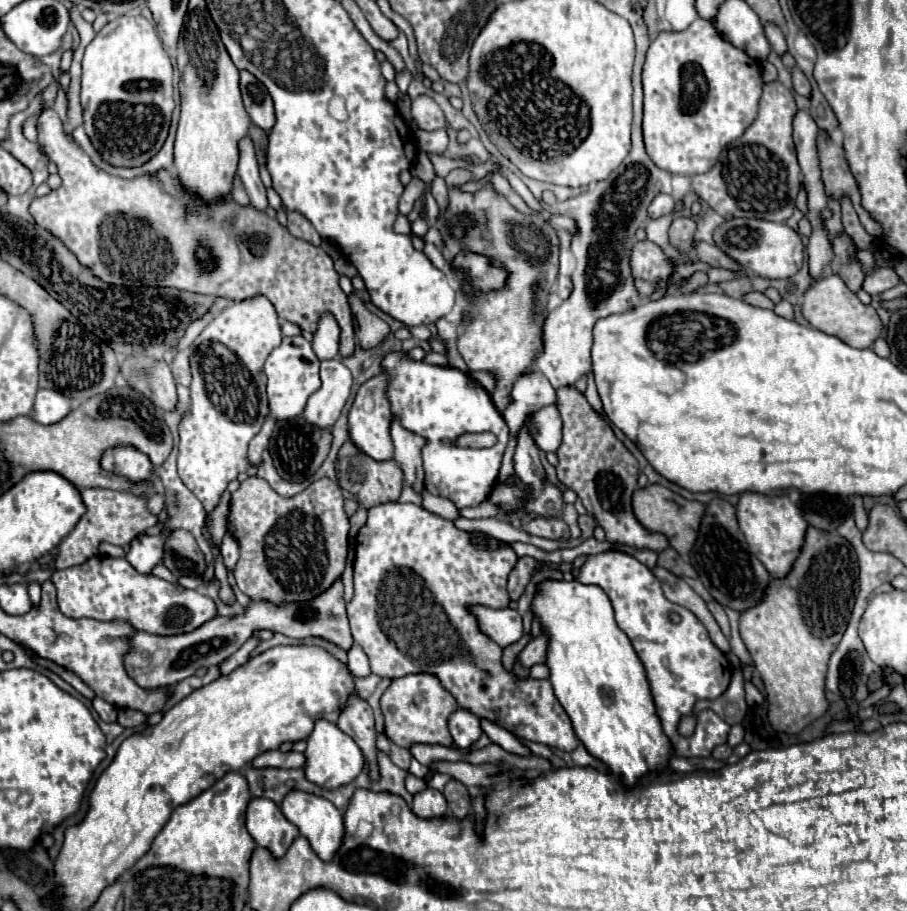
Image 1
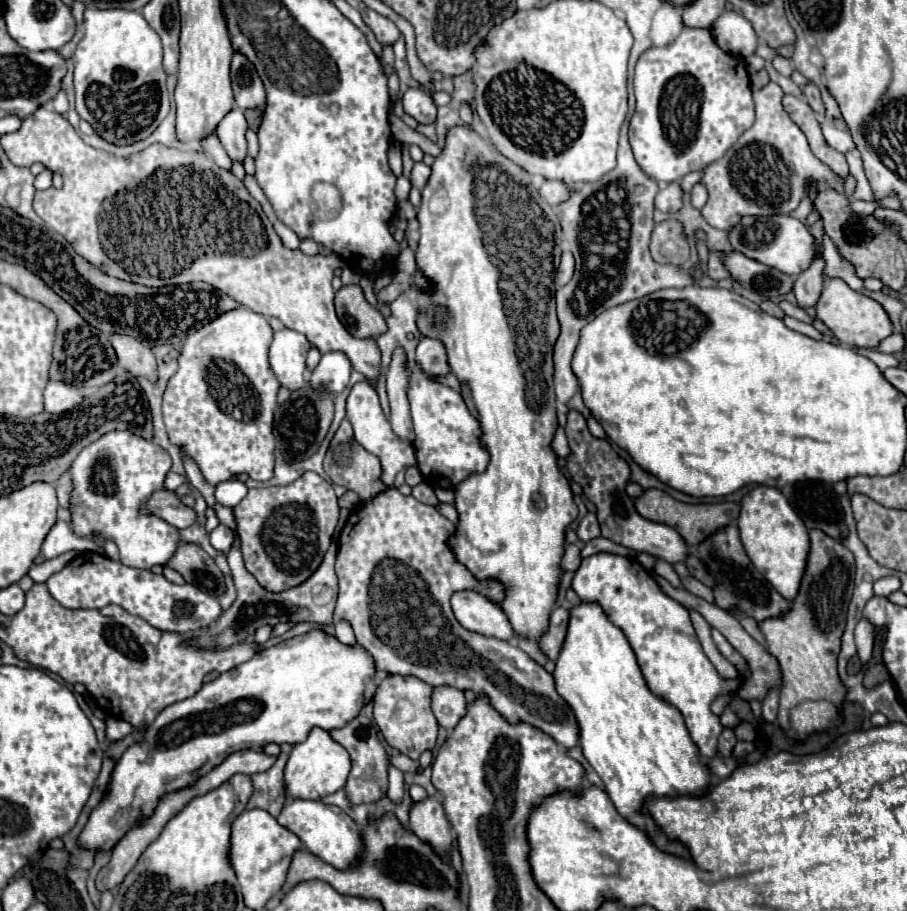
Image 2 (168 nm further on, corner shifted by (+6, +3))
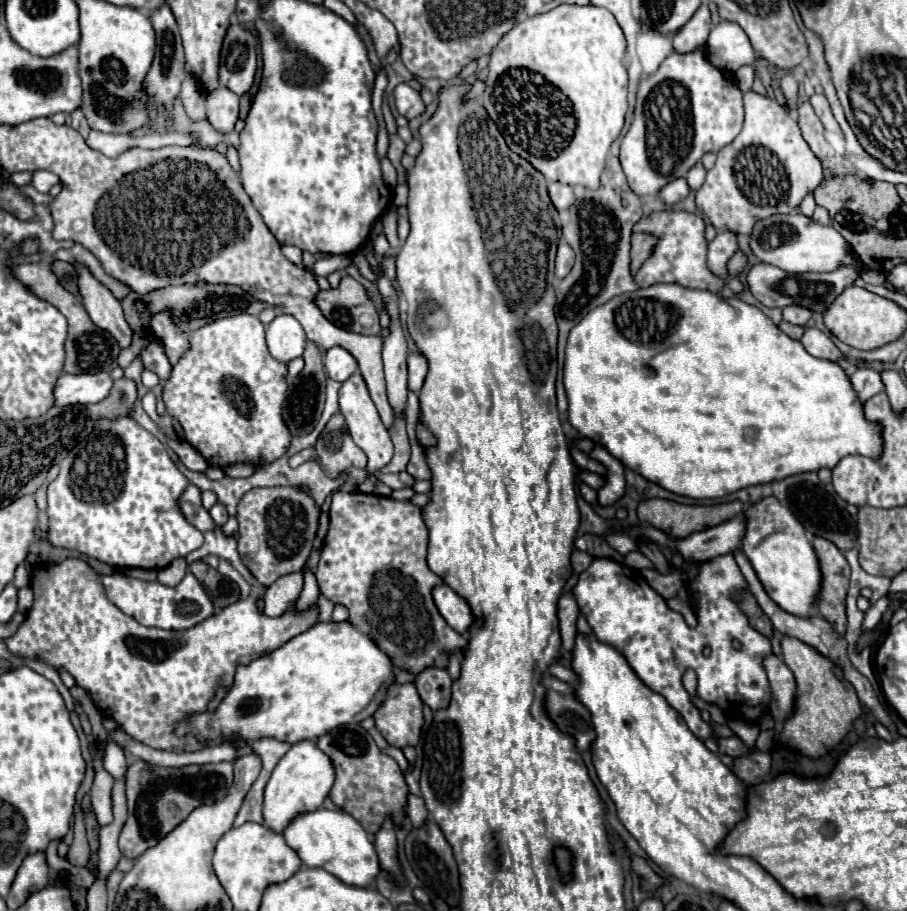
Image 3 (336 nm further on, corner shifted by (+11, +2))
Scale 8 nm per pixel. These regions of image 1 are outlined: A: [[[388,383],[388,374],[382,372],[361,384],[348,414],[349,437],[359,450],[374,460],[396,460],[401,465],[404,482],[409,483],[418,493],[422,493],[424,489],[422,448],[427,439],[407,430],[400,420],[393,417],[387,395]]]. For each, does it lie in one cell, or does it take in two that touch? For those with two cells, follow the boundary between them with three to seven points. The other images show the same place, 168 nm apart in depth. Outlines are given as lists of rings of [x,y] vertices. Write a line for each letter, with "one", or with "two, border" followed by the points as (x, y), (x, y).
A: two, border (395, 418), (389, 428), (394, 458)

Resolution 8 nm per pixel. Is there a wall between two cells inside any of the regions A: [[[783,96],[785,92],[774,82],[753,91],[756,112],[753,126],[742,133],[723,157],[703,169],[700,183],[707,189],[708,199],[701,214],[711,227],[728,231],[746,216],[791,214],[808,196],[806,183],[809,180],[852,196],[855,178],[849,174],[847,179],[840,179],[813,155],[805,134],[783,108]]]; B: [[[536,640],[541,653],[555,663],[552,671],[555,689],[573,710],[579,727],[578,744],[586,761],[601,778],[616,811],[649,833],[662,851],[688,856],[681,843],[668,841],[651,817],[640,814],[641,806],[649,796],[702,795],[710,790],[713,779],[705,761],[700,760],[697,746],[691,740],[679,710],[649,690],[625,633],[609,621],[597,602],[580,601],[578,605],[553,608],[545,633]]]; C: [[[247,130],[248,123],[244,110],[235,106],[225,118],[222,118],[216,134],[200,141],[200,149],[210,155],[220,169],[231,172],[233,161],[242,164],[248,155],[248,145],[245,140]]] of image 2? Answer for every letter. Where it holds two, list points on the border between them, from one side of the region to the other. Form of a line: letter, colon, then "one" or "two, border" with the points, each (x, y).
A: one
B: two, border (568, 607), (564, 639), (554, 662)
C: two, border (216, 134), (224, 148), (232, 162)

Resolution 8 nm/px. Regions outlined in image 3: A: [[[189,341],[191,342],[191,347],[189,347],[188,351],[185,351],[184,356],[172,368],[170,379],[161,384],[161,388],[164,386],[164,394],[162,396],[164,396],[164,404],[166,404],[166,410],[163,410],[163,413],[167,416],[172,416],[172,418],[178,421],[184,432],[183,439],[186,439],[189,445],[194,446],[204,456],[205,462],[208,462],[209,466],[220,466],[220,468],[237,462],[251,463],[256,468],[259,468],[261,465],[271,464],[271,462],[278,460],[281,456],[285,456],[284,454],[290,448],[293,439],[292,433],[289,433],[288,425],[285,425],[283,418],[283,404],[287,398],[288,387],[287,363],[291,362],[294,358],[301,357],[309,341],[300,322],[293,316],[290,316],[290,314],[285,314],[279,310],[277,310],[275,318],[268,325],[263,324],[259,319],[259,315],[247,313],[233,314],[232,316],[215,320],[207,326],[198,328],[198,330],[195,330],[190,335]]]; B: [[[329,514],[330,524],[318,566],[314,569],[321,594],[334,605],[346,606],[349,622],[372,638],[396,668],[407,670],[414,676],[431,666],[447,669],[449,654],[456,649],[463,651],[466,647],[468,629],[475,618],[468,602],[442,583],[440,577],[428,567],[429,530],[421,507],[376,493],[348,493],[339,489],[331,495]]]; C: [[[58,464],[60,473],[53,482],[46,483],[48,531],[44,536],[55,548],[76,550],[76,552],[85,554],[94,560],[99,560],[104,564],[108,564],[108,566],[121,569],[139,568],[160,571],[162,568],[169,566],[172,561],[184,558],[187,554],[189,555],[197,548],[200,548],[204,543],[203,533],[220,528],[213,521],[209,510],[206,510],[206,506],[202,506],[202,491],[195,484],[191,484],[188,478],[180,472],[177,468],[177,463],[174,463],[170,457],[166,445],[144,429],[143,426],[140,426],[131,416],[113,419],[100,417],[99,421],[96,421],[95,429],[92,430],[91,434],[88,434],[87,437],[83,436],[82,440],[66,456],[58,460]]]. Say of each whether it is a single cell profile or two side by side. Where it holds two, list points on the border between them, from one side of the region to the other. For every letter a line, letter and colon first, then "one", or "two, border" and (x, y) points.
A: two, border (265, 325), (264, 339), (268, 351), (278, 361), (286, 364)
B: two, border (441, 583), (431, 590), (433, 604), (441, 617), (453, 629), (466, 636)
C: two, border (191, 484), (179, 496), (178, 504), (183, 515), (202, 533)

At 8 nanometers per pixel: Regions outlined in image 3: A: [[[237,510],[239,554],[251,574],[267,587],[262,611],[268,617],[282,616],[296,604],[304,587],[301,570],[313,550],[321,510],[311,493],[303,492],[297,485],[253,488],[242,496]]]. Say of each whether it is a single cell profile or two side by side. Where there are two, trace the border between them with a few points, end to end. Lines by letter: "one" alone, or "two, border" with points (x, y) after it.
A: two, border (301, 571), (286, 573), (266, 586)

